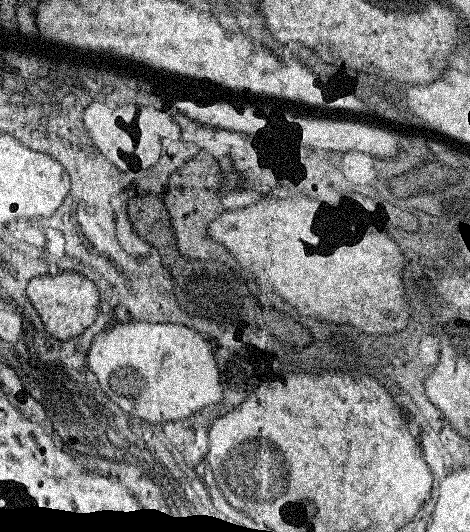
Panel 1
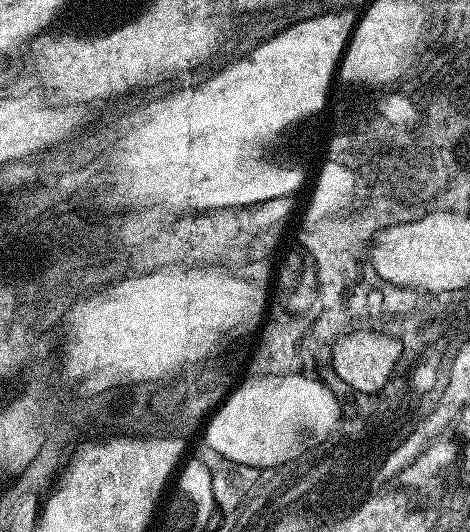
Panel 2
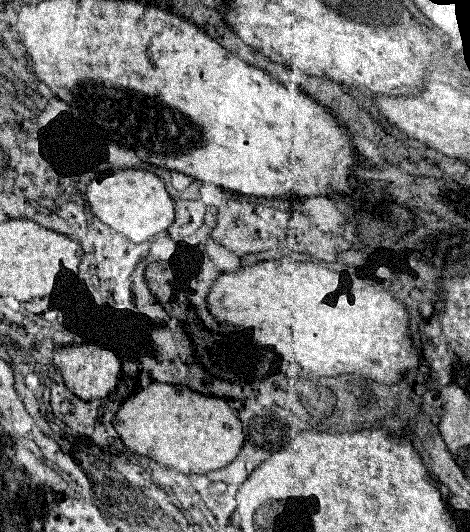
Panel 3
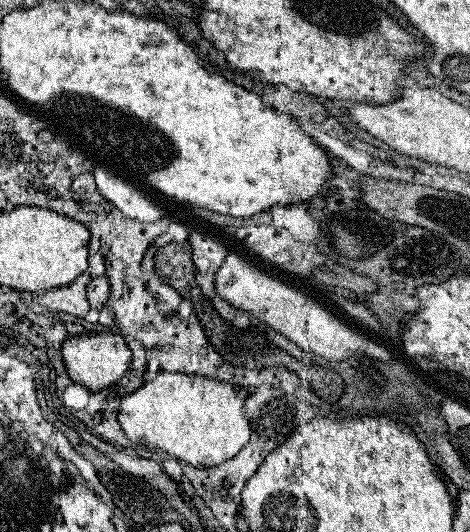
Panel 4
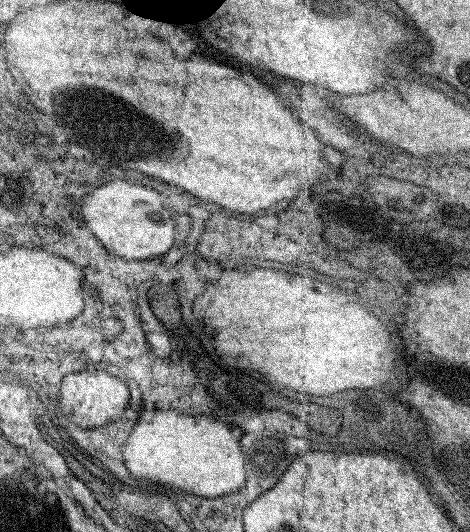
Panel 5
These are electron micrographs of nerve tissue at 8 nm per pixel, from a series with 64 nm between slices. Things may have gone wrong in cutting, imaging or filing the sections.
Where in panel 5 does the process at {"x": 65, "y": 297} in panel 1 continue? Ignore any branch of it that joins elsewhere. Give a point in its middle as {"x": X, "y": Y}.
{"x": 94, "y": 400}

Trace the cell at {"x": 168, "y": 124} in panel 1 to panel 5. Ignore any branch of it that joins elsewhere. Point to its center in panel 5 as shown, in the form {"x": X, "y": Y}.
{"x": 132, "y": 222}

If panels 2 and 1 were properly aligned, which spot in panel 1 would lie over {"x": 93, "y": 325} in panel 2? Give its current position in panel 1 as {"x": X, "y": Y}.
{"x": 367, "y": 255}

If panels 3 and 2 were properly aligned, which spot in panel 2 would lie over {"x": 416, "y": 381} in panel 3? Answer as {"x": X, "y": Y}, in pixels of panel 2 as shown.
{"x": 69, "y": 388}

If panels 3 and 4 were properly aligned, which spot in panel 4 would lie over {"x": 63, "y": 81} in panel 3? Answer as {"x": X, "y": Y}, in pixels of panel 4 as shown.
{"x": 51, "y": 97}

